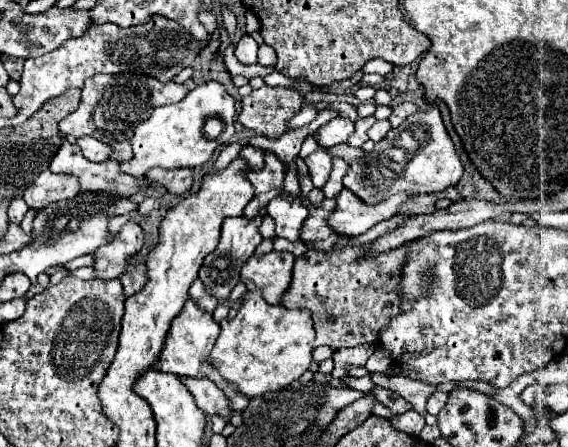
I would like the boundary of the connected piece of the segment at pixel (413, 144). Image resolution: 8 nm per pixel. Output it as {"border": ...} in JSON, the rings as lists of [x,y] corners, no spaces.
{"border":[[[430,105],[426,111],[416,111],[402,125],[390,129],[386,139],[374,145],[374,149],[362,157],[362,161],[350,165],[350,173],[344,177],[344,187],[354,191],[366,203],[378,203],[398,191],[444,191],[450,185],[456,185],[462,177],[462,161],[452,143],[442,115],[436,105]]]}

